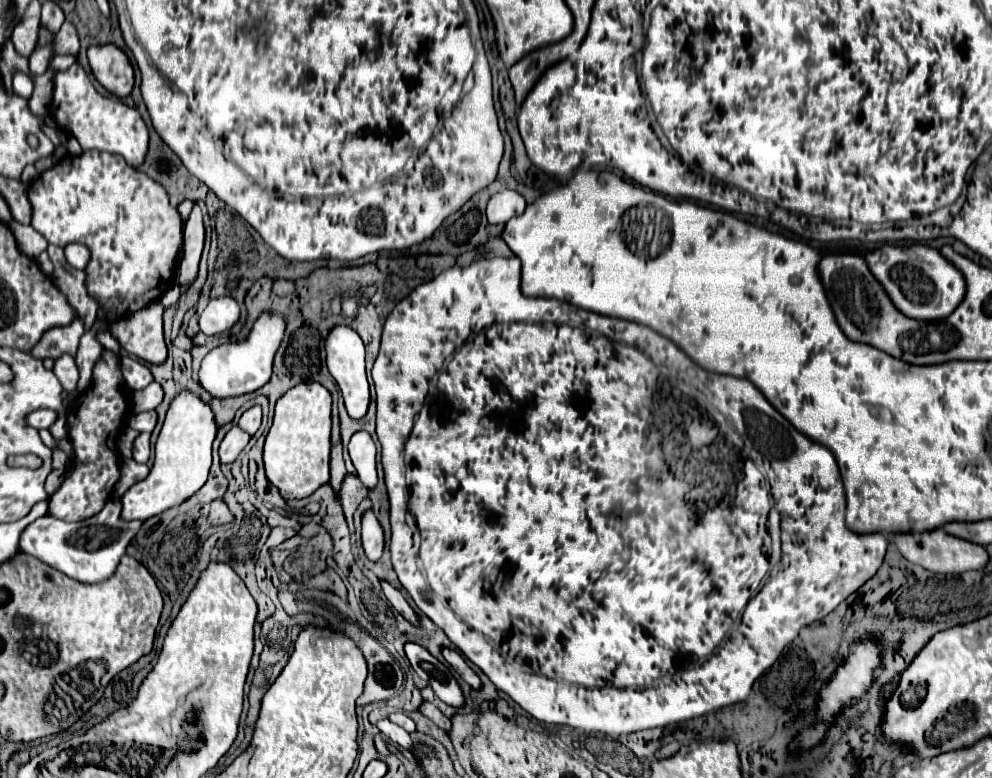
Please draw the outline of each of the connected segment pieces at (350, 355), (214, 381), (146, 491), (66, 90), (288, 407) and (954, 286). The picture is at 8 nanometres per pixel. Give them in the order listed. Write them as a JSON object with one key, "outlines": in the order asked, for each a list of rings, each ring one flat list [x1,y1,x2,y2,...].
{"outlines":[[[345,325,331,327,325,337,325,357,327,357,325,359,327,369,329,369,331,377,337,381,341,395,345,399,347,413,355,419,363,417,369,407,369,383,365,377,365,345,363,345,361,337,351,327,345,327]],[[263,313,255,321,255,327,245,341,219,345,211,353,205,355,205,359,201,361,201,367,199,367,199,379,197,379,199,385,211,397,217,397,217,399,253,393,255,389,263,387,271,377,273,357,283,339,283,331,285,331,285,321,283,321,281,313]],[[189,391,179,393,167,411,159,437,155,441,153,465,149,469,149,475,143,481,131,485,121,497,121,517,125,521,145,521,163,513,165,509,181,505,195,491,199,491,209,475,211,445,217,435,217,429,219,427,213,421,213,411,209,405,205,405,199,397,191,395]],[[73,63,67,71,57,71,53,75,53,99,49,105,49,115,55,119,57,127,71,133,83,149,99,149,121,155,131,167,139,167,145,161,149,135,139,111,127,107,115,97,101,95,79,63]],[[297,383,277,399,273,423,265,435,263,463,267,479,279,489,283,499,305,499,329,481,329,435,331,395,321,383]],[[883,245,865,254,865,259,877,279,883,283,885,291,895,299,897,307,907,315,917,319,943,319,951,315,965,297,967,285,963,273,943,255,929,245]]]}

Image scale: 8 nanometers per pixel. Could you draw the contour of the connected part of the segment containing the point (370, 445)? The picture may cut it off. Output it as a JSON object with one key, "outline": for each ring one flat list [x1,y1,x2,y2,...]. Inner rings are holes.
{"outline":[[357,431,349,439,349,457,355,465,357,475,365,483,365,487,375,487,377,483,377,467,375,467,375,443,367,431]]}

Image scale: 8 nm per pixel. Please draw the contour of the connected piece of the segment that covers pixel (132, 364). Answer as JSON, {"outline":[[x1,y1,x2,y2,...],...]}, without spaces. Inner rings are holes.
{"outline":[[127,355,121,357,121,371,123,371,123,379,125,379,127,387,133,391,143,389,153,381,153,375,149,373,149,369,143,363,139,363,137,359,127,357]]}

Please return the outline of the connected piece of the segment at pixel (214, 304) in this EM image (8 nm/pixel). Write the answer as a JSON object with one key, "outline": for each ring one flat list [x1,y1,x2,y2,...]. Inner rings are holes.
{"outline":[[233,297,211,299,199,317,199,327,205,335,219,335,229,331,239,321,241,309]]}

